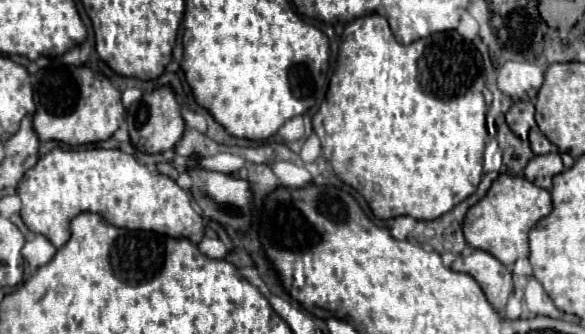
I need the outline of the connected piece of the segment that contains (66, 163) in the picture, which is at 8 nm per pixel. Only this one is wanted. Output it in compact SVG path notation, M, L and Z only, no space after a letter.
M60 147L50 150L42 156L36 166L32 166L22 182L18 184L18 196L22 200L22 220L24 224L36 232L46 236L56 248L64 246L70 238L70 222L74 216L82 212L96 212L106 222L118 228L128 230L150 230L158 234L168 234L172 238L188 238L198 244L204 238L204 220L198 212L194 212L190 196L170 178L158 172L150 172L146 166L138 164L138 160L120 149L81 148L62 150Z

